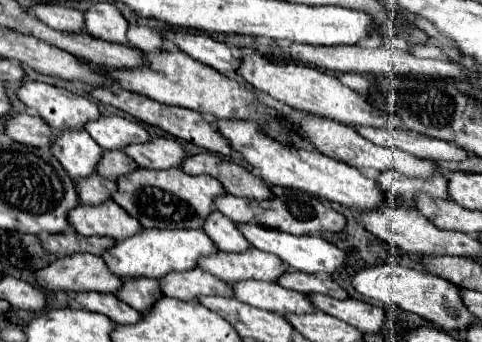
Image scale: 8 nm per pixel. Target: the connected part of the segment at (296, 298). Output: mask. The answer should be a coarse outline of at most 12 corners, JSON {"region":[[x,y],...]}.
{"region":[[270,281],[228,283],[234,297],[272,313],[312,313],[306,295]]}

